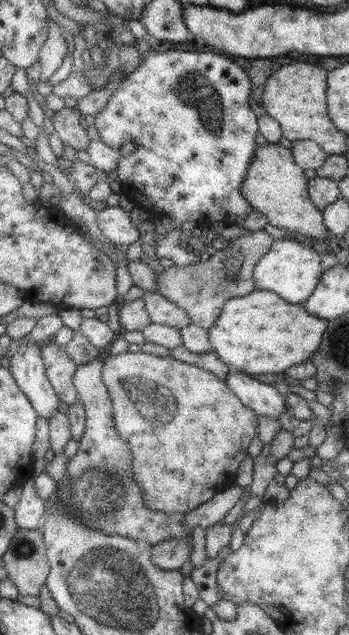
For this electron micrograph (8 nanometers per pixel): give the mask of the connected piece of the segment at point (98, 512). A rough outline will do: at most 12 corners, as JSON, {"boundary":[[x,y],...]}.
{"boundary":[[104,355],[73,375],[87,426],[58,506],[104,535],[191,544],[152,511],[115,428]]}

